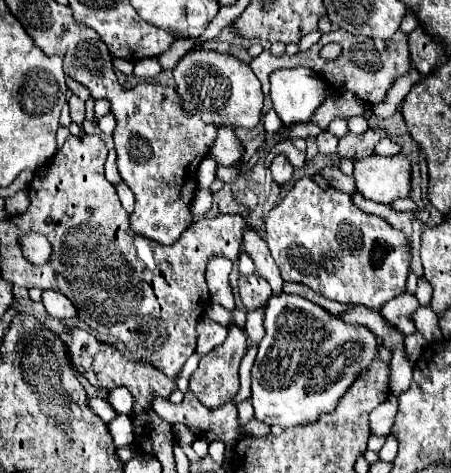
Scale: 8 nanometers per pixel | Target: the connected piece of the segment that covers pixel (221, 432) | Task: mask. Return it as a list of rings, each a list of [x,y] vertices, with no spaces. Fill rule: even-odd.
[[[187,390],[181,404],[171,404],[167,398],[155,396],[151,400],[151,408],[171,424],[187,424],[199,438],[205,438],[207,442],[223,440],[225,444],[235,444],[239,438],[239,412],[233,402],[211,410],[203,406],[195,394],[191,394],[191,390]]]

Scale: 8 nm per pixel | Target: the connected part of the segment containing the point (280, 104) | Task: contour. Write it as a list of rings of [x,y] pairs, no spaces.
[[[309,68],[275,70],[269,80],[273,109],[285,126],[309,122],[317,106],[327,98],[323,78]]]

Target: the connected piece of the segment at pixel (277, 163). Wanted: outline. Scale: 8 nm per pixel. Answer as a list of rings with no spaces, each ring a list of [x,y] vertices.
[[[277,156],[277,158],[271,162],[269,170],[271,170],[273,182],[275,182],[279,188],[283,188],[285,184],[289,184],[289,180],[293,178],[293,166],[289,164],[289,160],[287,160],[285,156]]]

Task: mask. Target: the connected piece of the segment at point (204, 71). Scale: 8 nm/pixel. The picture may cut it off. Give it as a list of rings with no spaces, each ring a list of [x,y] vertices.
[[[189,50],[173,68],[181,108],[189,114],[201,114],[203,122],[215,126],[255,128],[263,107],[263,92],[251,68],[231,54],[215,50]]]

